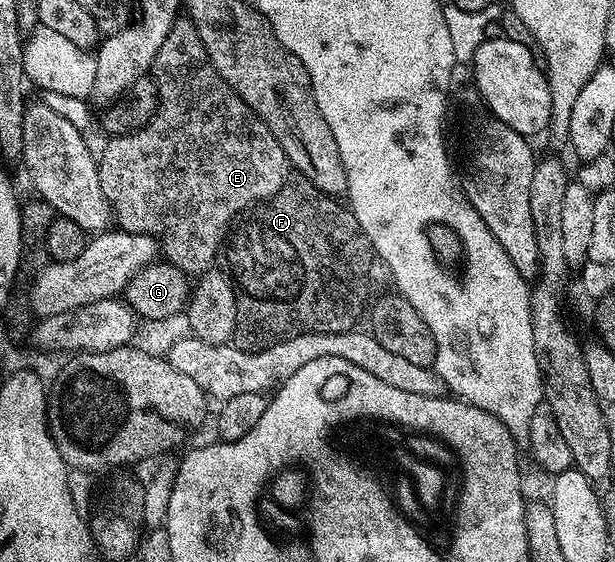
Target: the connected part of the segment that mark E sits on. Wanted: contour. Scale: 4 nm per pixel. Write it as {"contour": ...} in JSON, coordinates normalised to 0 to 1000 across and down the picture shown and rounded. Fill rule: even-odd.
{"contour":[[[291,30],[280,44],[280,52],[273,52],[273,66],[267,66],[267,80],[260,80],[260,94],[254,94],[250,103],[247,139],[250,153],[257,158],[257,185],[250,194],[250,203],[236,222],[220,233],[210,233],[207,240],[174,246],[172,263],[167,265],[166,276],[163,269],[158,278],[163,336],[169,336],[169,351],[182,365],[184,388],[197,409],[207,411],[210,418],[249,418],[262,432],[265,452],[275,466],[286,464],[298,472],[298,479],[325,477],[328,470],[341,463],[343,448],[361,415],[363,399],[371,388],[389,370],[407,361],[415,349],[426,354],[428,349],[446,342],[454,326],[460,324],[459,310],[470,308],[470,288],[459,285],[463,272],[455,265],[455,251],[449,251],[449,244],[442,244],[436,222],[421,219],[420,212],[415,212],[415,198],[374,157],[371,144],[364,144],[364,137],[358,137],[358,130],[351,130],[351,123],[332,87],[332,73],[325,73],[325,59],[319,59],[319,44],[309,32]]]}

